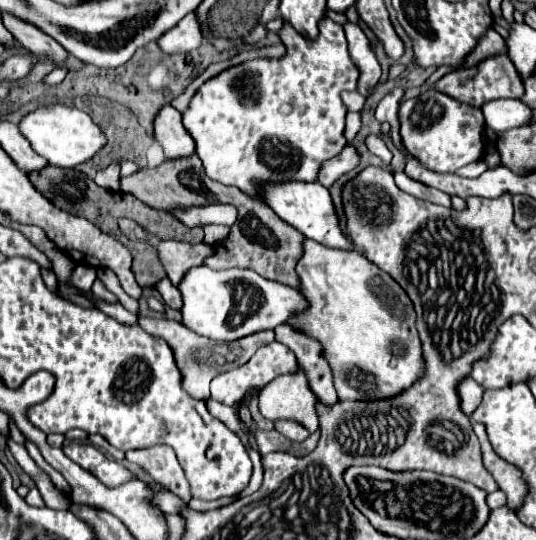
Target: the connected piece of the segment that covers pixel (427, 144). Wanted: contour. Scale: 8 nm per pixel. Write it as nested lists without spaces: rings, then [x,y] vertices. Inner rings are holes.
[[[429,89],[417,99],[407,99],[399,109],[399,135],[403,147],[419,159],[423,167],[437,173],[455,173],[459,167],[481,159],[485,151],[483,129],[485,119],[479,107],[459,103],[435,89]]]

